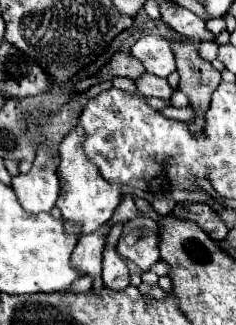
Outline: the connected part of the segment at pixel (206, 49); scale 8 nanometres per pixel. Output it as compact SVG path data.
M199 42L197 46L199 46L199 54L203 60L211 62L217 58L217 44L215 42Z

